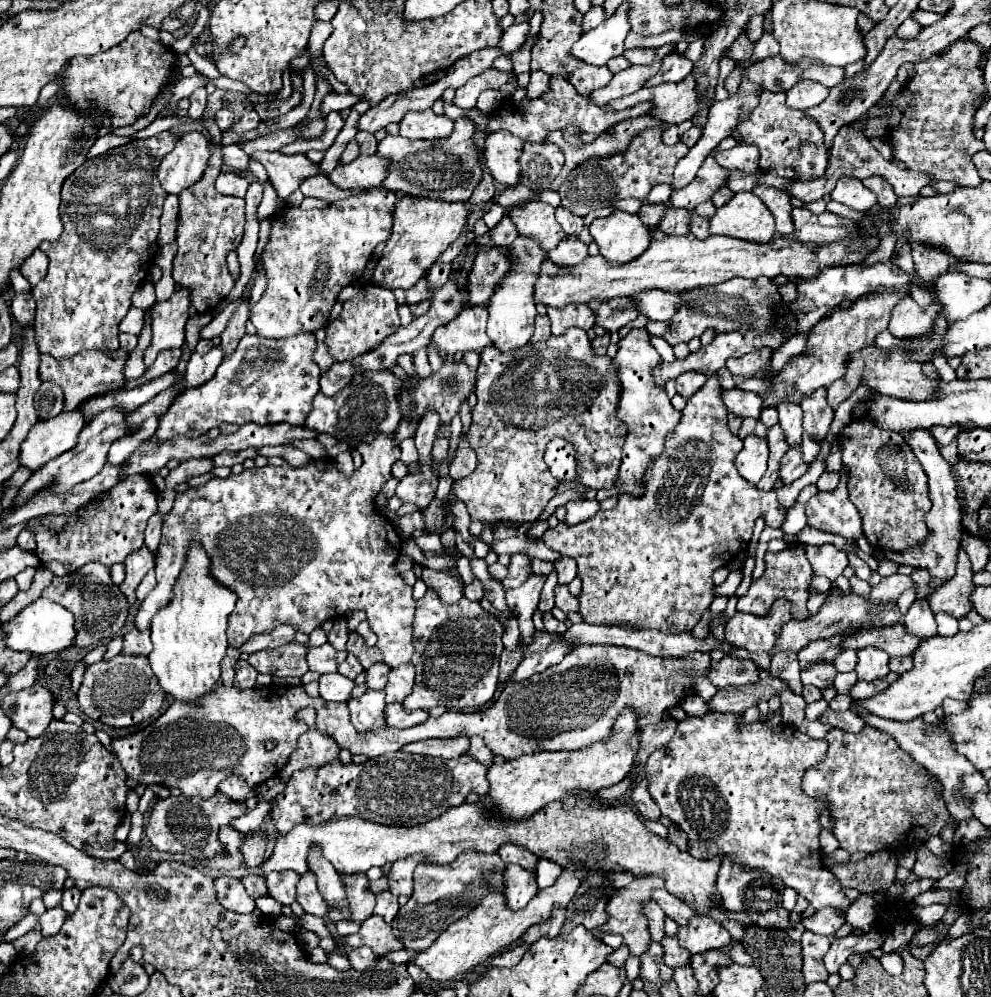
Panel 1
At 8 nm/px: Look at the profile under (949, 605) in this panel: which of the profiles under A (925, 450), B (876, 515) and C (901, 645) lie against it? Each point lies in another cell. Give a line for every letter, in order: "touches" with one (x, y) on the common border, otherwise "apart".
A: touches (956, 566)
B: apart
C: apart

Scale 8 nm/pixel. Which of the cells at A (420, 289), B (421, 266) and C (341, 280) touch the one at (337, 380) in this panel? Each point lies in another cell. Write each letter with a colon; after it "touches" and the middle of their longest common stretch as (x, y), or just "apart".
A: apart
B: apart
C: apart

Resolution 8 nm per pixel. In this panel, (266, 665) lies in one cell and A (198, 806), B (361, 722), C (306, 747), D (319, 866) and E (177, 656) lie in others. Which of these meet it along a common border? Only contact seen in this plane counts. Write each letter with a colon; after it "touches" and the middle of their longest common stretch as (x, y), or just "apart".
A: apart
B: apart
C: apart
D: apart
E: apart

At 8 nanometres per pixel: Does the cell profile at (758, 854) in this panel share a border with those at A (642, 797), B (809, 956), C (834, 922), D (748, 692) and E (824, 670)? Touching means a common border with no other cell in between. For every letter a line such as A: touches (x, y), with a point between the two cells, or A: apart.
A: touches (652, 797)
B: apart
C: touches (831, 909)
D: touches (725, 712)
E: apart

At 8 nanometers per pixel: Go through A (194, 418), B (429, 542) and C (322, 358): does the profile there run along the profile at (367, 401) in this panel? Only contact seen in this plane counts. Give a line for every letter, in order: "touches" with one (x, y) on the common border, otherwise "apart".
A: touches (311, 407)
B: apart
C: apart

